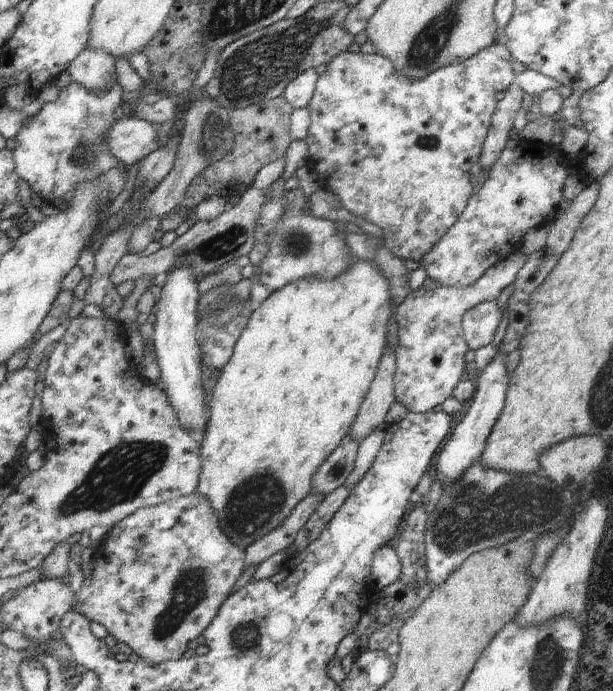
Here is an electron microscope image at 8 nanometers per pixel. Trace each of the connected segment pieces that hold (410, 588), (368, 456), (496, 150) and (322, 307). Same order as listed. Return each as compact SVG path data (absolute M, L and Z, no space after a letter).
M419 503L407 513L408 518L401 522L397 538L392 544L401 562L402 576L394 584L380 591L382 596L376 599L376 629L368 640L370 651L384 651L390 656L397 656L399 653L399 634L403 623L415 614L416 609L424 602L425 598L428 598L432 589L430 582L428 582L424 542L427 529L427 508L424 504Z
M379 427L371 432L358 446L356 460L354 461L354 470L350 472L350 476L346 478L346 482L342 484L348 490L354 489L354 485L362 479L364 474L370 469L374 463L379 449L384 441L384 428Z
M514 84L505 90L506 94L502 100L497 101L497 107L492 115L490 130L486 135L479 161L481 163L482 172L492 170L494 162L498 160L500 152L504 150L506 141L510 137L510 133L514 131L514 118L516 112L521 110L523 99L523 90Z
M353 258L353 263L348 266L346 272L332 280L320 280L320 278L302 278L288 286L284 286L263 302L256 304L246 323L246 328L236 341L234 352L224 368L221 368L215 385L211 388L209 401L208 426L204 430L203 437L197 439L200 447L200 464L197 493L210 500L210 506L214 508L218 517L220 530L226 534L226 538L236 544L240 550L245 551L250 544L260 540L262 536L276 530L290 514L292 510L310 494L312 490L312 476L316 470L324 464L324 461L332 454L332 451L341 444L344 436L349 434L350 427L356 418L358 409L374 380L378 364L384 348L386 347L386 332L388 322L392 318L394 302L390 298L388 280L382 276L382 272L375 263L358 261Z

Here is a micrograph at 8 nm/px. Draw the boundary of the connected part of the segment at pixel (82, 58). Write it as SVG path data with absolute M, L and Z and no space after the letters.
M86 47L82 54L68 66L68 72L74 84L84 86L92 94L104 94L112 90L117 81L115 60L104 50L92 50Z

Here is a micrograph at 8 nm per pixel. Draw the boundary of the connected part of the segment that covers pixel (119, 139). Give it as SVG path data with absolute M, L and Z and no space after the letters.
M124 116L110 126L104 142L108 144L108 152L129 168L160 148L158 127L158 123Z

